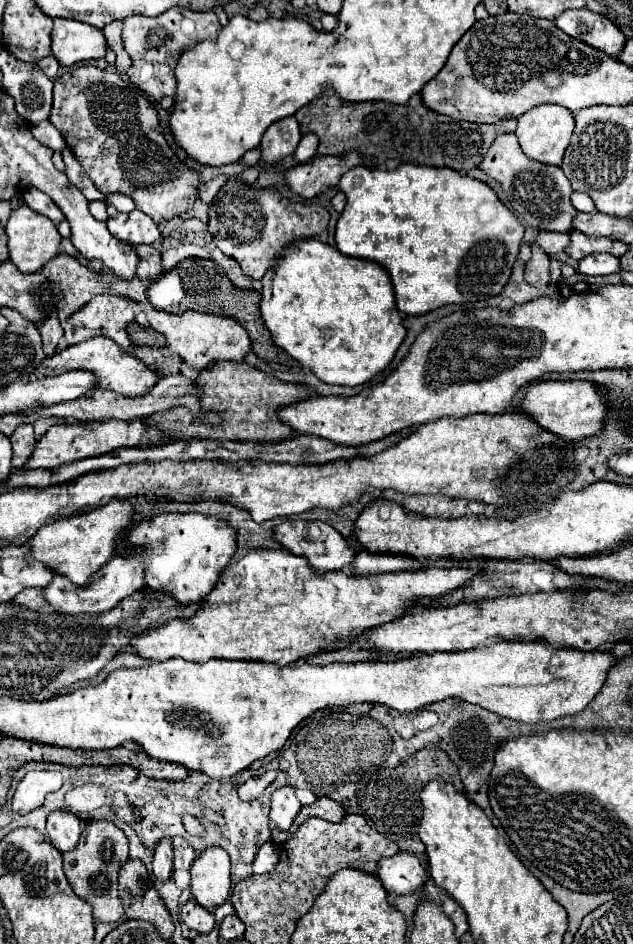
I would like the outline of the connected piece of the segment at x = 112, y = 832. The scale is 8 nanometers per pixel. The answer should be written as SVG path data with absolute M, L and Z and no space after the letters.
M87 821L75 849L63 853L63 869L73 891L91 903L95 921L115 923L123 915L123 905L117 895L117 875L127 861L127 837L111 821Z

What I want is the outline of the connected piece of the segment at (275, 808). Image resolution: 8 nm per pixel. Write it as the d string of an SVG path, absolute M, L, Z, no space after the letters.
M285 785L281 789L277 789L273 795L271 795L271 825L273 827L279 827L279 829L289 829L293 819L297 817L301 809L301 803L295 795L295 787L291 785Z

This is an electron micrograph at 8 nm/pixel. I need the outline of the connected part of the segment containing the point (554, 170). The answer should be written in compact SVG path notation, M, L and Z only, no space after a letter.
M505 133L499 135L493 145L489 147L487 155L479 163L479 169L485 171L489 177L497 179L507 193L507 199L511 203L511 209L531 227L537 231L561 231L569 233L573 229L573 215L575 207L571 205L569 195L573 193L569 179L563 175L559 167L549 167L543 163L537 163L529 159L519 143L515 133Z

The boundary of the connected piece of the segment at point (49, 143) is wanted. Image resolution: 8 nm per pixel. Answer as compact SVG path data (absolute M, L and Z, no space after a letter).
M41 121L41 123L31 125L31 133L33 133L33 137L37 137L37 141L43 143L45 147L51 147L51 149L55 149L55 151L59 151L59 149L65 147L65 141L63 141L61 133L59 133L49 121Z

